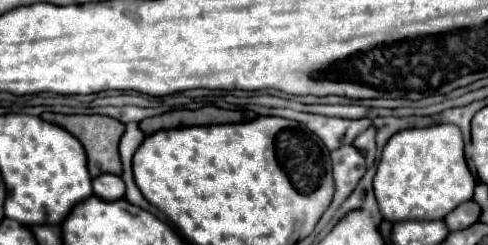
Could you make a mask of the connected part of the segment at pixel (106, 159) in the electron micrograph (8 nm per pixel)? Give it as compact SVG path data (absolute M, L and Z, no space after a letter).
M43 113L43 119L67 129L71 135L75 135L85 151L87 151L87 159L89 159L89 173L91 177L97 177L101 173L115 173L121 175L121 159L119 159L119 139L125 131L125 125L119 123L113 117L105 117L105 115L59 115L59 113Z

